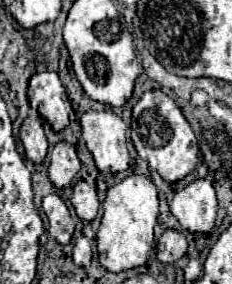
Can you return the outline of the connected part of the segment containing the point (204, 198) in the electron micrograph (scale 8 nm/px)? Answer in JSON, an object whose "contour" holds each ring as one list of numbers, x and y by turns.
{"contour":[[209,178,190,182,170,202,170,212,188,232,210,232,216,222,216,208,216,192]]}

